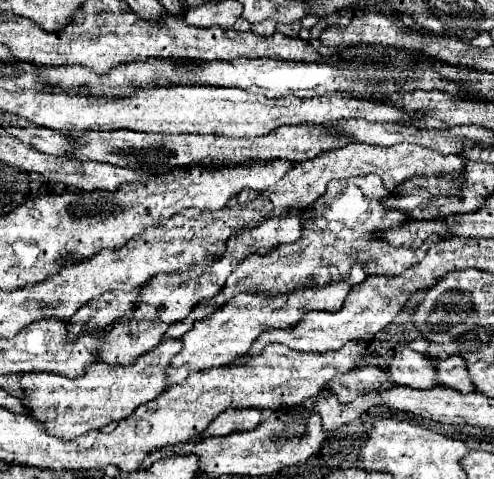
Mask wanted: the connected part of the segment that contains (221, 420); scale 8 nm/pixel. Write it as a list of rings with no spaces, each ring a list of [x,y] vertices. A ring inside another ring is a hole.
[[[226,410],[220,414],[204,434],[200,434],[200,440],[206,436],[228,436],[232,432],[244,432],[244,430],[254,430],[262,422],[262,412],[260,410]]]

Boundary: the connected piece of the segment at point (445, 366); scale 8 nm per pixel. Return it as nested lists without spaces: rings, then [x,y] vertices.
[[[448,356],[446,360],[436,362],[436,372],[438,372],[438,384],[444,388],[454,388],[460,390],[462,394],[468,394],[474,390],[472,380],[468,376],[468,370],[464,366],[464,358],[460,356]]]

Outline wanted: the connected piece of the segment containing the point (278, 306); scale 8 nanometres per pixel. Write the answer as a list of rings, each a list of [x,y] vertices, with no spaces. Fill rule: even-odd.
[[[354,264],[352,268],[352,276],[348,280],[342,280],[338,276],[338,272],[334,270],[334,266],[330,268],[332,276],[334,276],[334,282],[330,282],[328,286],[304,286],[304,288],[298,288],[290,294],[282,294],[282,296],[276,296],[276,298],[268,298],[268,296],[262,296],[262,294],[246,294],[246,292],[240,292],[236,294],[226,306],[222,306],[220,310],[216,310],[210,318],[206,320],[200,320],[194,324],[194,328],[190,332],[186,332],[182,336],[182,350],[174,356],[174,360],[168,364],[168,370],[166,370],[166,384],[172,386],[172,384],[180,384],[184,382],[184,378],[188,378],[188,374],[192,372],[200,372],[204,368],[212,368],[212,366],[226,366],[228,362],[232,362],[234,358],[238,356],[244,356],[252,342],[266,330],[276,330],[276,328],[292,328],[296,322],[300,322],[300,318],[306,314],[306,312],[312,312],[312,310],[320,310],[320,312],[336,312],[340,310],[342,302],[346,300],[348,292],[364,282],[364,278],[368,276],[364,272],[364,266],[362,264]]]

